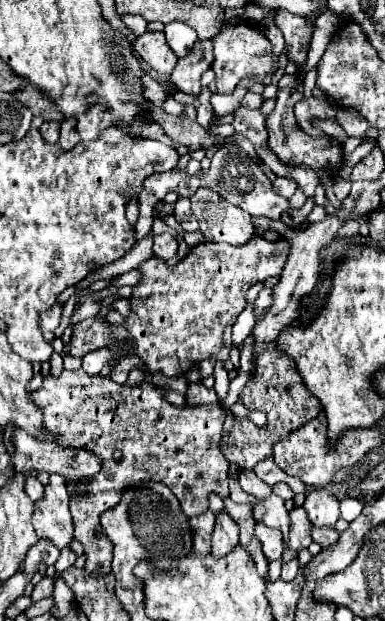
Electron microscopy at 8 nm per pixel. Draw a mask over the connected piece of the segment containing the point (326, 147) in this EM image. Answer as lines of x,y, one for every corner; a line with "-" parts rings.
298,86
293,93
288,95
288,91
278,91
276,96
276,106
274,110
266,116
266,130
268,130
268,148
284,162
290,166
308,166
312,170
326,170
326,178
332,178
336,174
338,168
344,166
344,156
342,156
342,146
340,142
336,142
334,138
312,138
306,132
302,132
296,124
294,118
294,104
300,102
302,96
302,88

